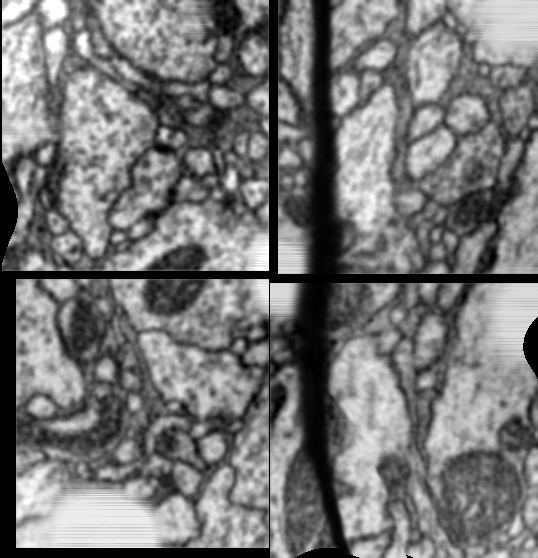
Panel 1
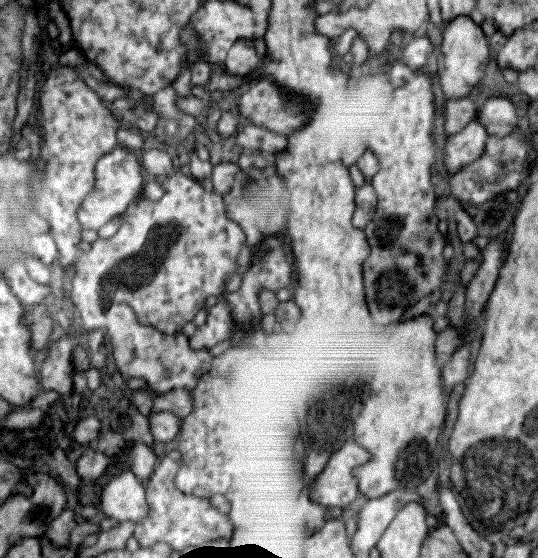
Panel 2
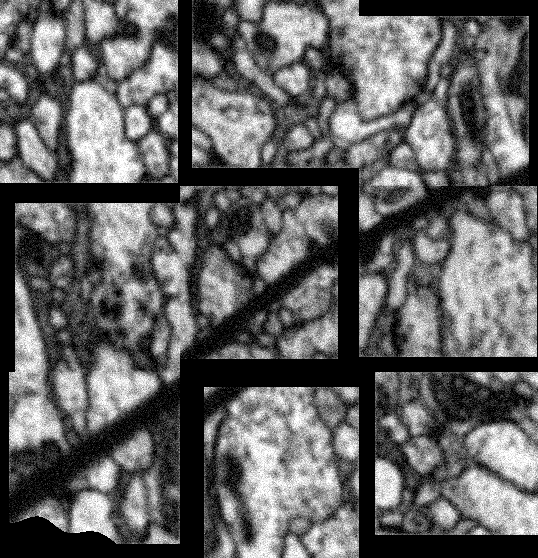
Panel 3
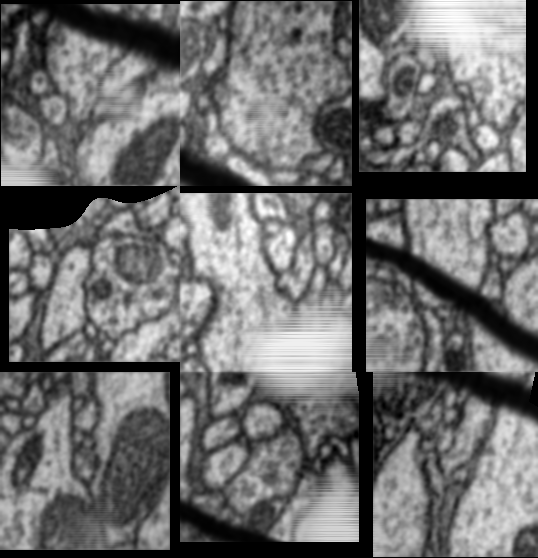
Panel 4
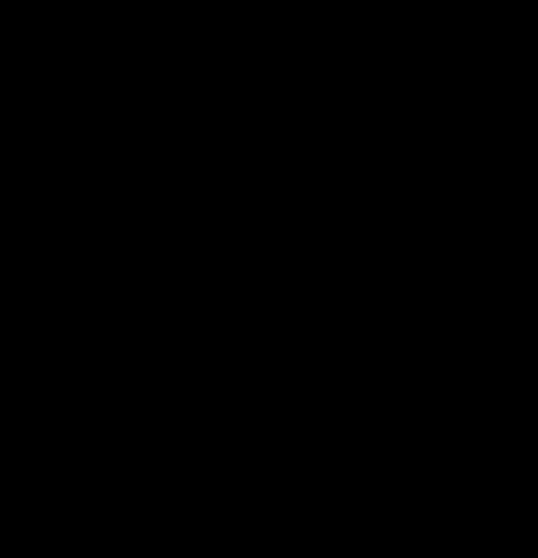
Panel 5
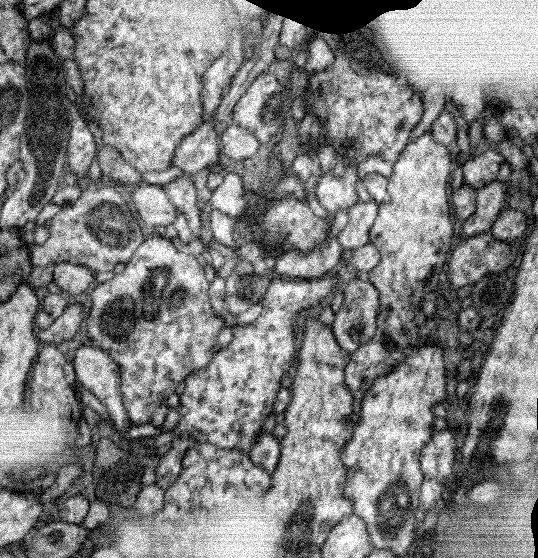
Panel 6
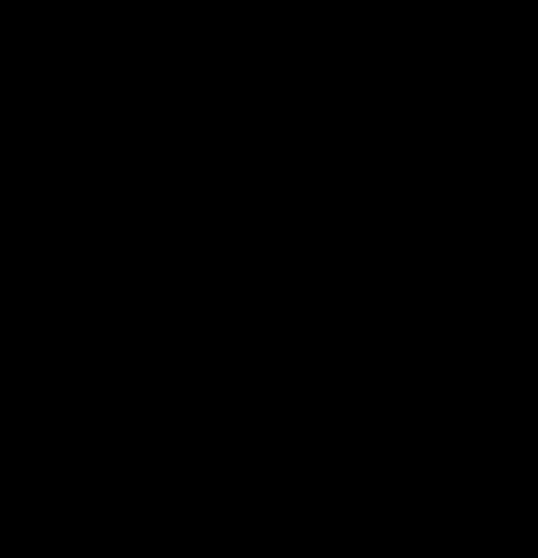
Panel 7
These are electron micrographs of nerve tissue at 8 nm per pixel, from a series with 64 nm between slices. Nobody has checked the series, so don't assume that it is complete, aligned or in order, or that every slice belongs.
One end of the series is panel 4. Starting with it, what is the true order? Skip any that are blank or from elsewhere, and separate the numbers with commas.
4, 1, 2, 3, 6

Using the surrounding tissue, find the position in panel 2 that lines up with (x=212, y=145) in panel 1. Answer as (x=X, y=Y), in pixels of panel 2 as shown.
(x=171, y=150)

